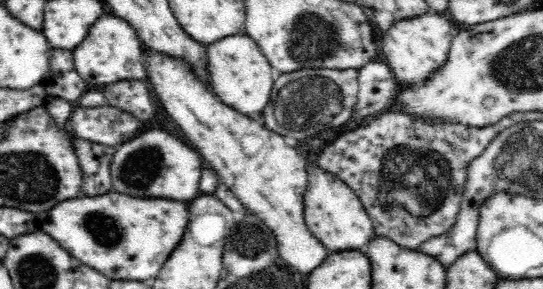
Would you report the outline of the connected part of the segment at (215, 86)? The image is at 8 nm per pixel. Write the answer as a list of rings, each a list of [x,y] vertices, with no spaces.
[[[247,34],[226,36],[206,45],[206,69],[211,75],[211,91],[220,101],[237,112],[249,116],[261,115],[269,102],[273,88],[273,67]]]

